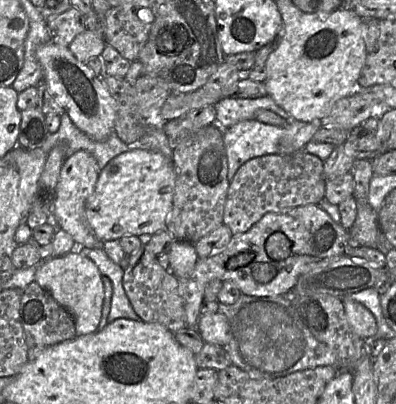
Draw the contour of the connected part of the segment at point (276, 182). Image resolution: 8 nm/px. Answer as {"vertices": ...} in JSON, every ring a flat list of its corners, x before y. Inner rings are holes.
{"vertices":[[304,150,291,155,263,155,246,161,229,183,223,224,233,235,247,232,266,213,286,213,307,204,319,205,325,198,323,162]]}

